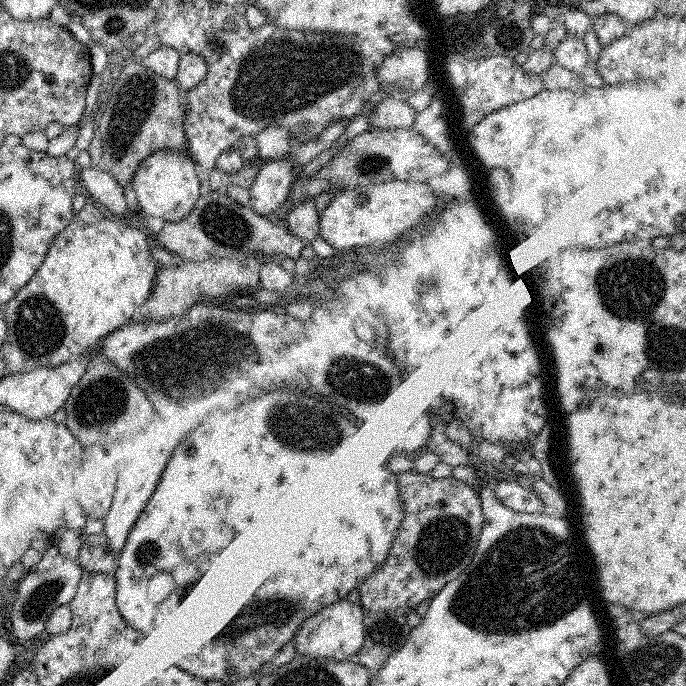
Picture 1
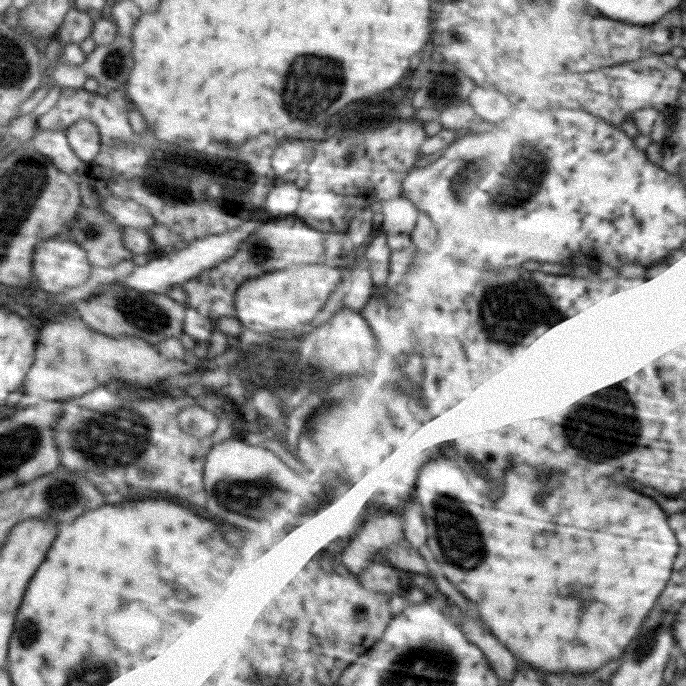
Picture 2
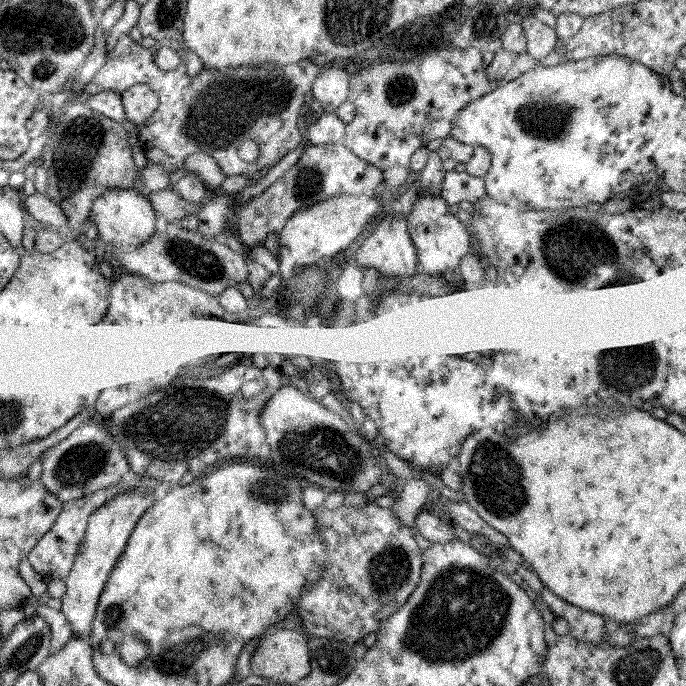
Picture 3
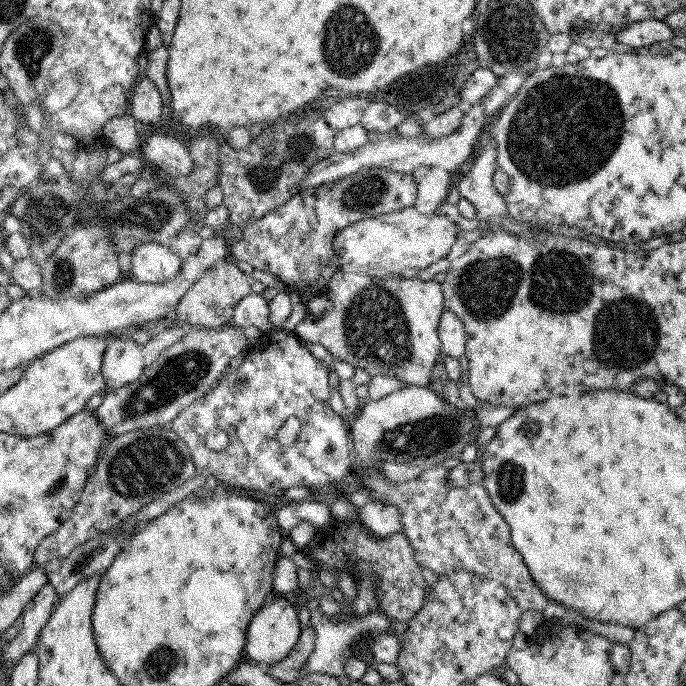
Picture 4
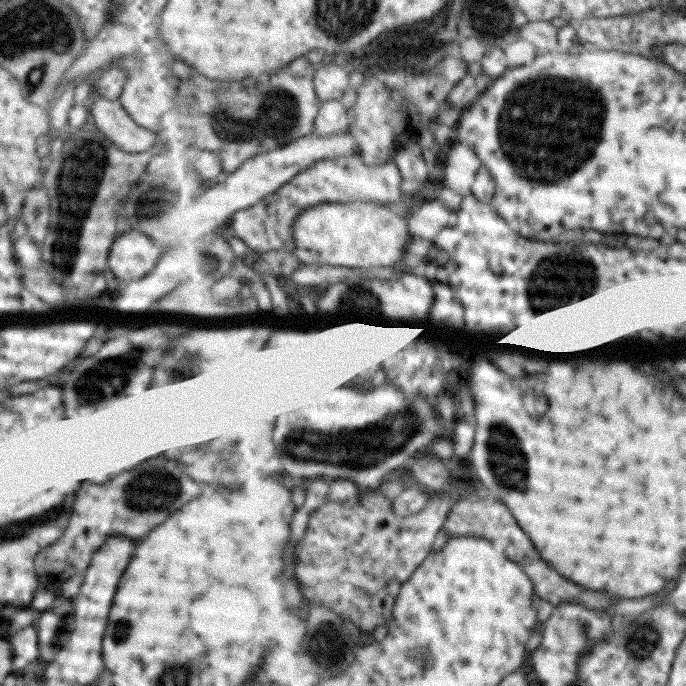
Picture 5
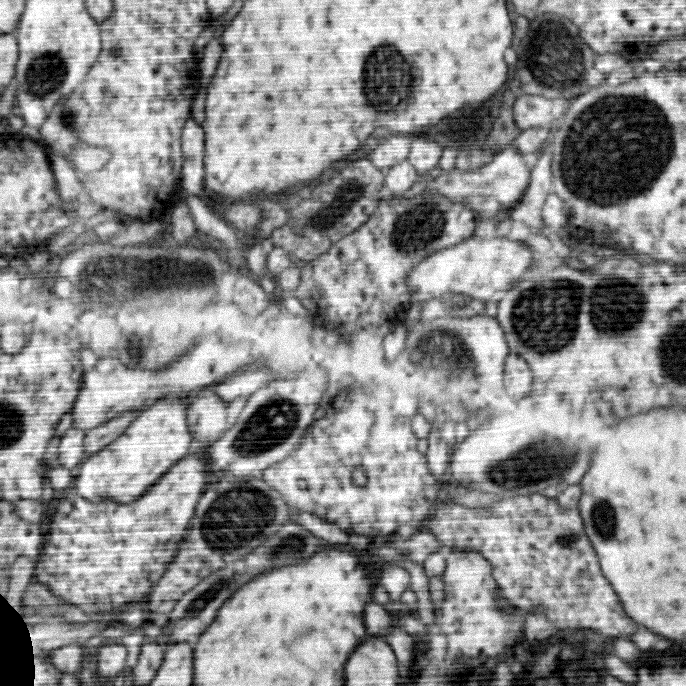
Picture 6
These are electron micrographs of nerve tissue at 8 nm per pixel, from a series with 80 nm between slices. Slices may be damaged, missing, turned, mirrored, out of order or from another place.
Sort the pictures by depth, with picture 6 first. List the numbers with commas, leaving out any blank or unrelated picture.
6, 4, 5, 2, 3, 1

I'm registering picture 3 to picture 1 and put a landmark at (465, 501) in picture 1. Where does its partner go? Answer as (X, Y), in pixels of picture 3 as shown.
(396, 532)

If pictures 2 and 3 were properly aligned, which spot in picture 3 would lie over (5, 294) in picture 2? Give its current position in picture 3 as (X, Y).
(75, 247)

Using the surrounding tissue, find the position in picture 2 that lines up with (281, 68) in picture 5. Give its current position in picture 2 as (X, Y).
(242, 148)

